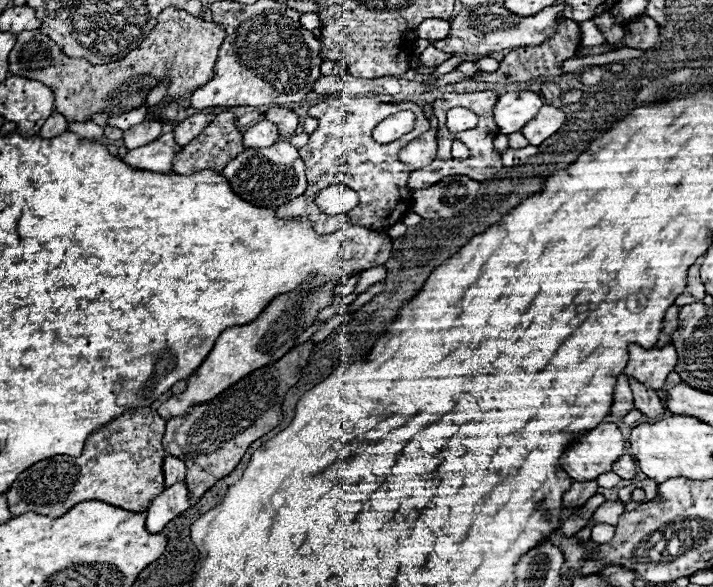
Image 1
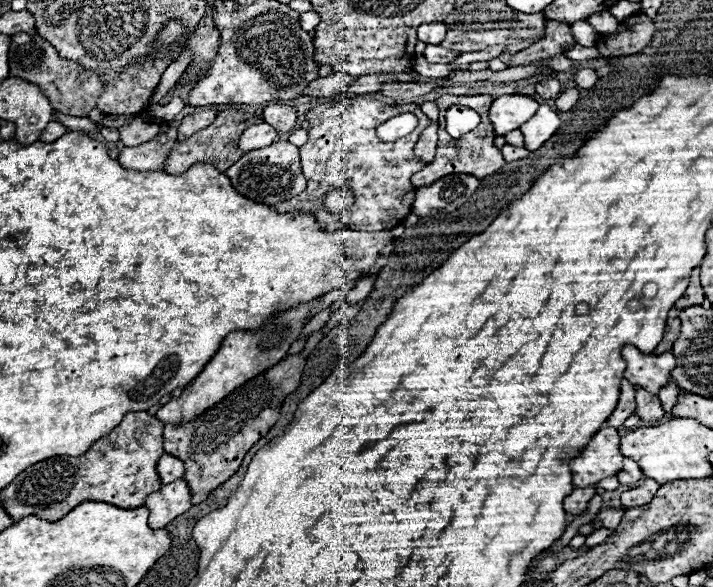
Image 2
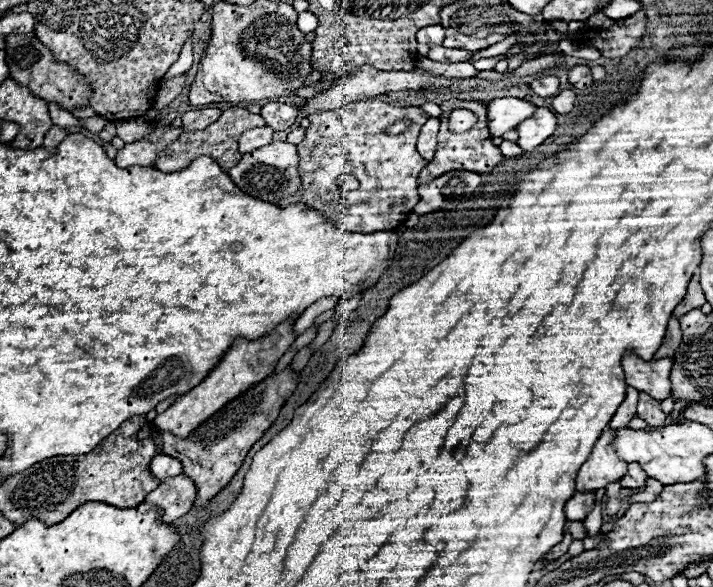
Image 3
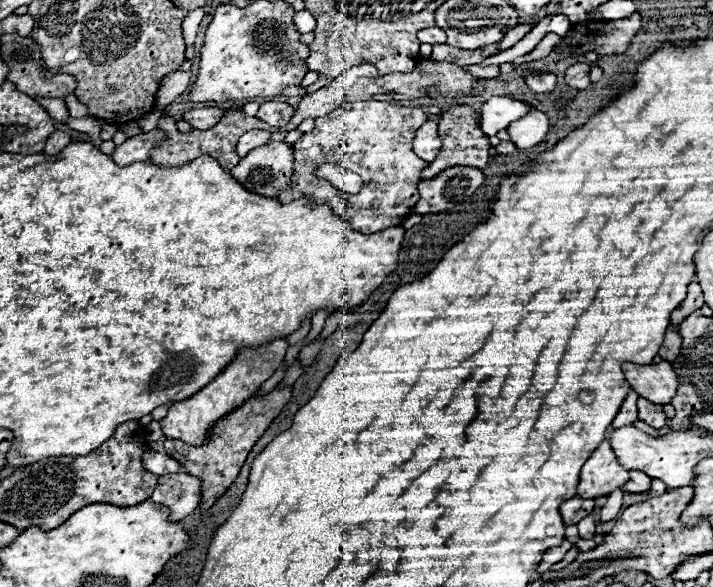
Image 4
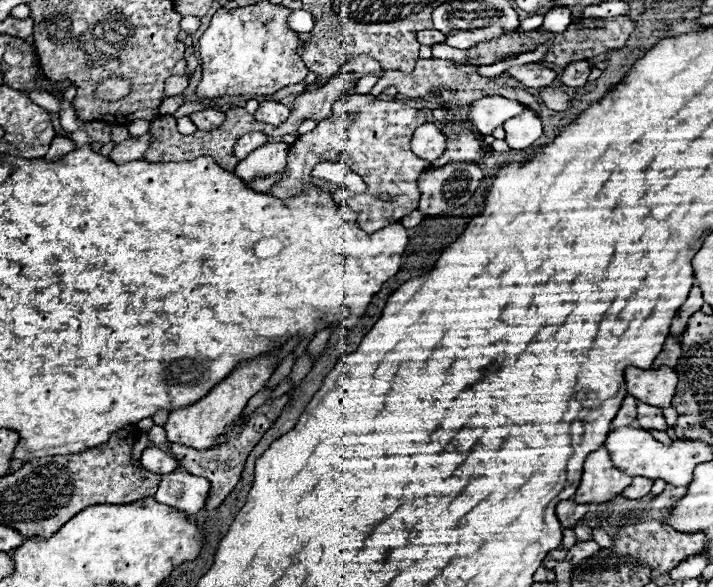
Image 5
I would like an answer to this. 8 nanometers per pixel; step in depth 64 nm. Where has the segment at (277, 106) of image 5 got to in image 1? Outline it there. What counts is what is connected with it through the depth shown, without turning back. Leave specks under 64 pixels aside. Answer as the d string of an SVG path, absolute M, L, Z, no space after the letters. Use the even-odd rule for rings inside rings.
M280 106L270 108L270 110L266 112L266 120L274 122L274 124L278 126L278 132L280 132L282 136L292 136L294 130L296 130L296 126L298 126L298 116L296 116L292 110L280 108Z

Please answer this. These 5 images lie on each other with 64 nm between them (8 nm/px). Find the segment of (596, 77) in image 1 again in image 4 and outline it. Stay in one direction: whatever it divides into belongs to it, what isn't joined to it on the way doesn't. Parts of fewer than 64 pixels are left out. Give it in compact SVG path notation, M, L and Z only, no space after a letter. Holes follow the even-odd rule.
M574 64L566 70L566 84L572 88L586 88L590 84L590 66L588 64Z

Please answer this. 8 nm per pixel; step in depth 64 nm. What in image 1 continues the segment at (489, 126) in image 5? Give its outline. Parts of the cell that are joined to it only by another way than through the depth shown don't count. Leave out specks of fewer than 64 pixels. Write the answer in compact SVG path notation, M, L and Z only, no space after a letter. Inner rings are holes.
M506 92L494 106L494 120L500 134L518 132L528 120L532 120L542 106L542 100L534 92Z

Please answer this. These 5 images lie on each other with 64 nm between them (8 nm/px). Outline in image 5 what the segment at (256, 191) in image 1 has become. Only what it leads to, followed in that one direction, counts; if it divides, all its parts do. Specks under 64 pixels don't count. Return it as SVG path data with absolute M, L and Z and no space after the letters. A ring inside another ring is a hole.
M264 144L260 150L248 154L248 158L240 160L234 174L242 178L250 188L258 192L268 192L272 184L278 182L280 172L286 170L288 144Z

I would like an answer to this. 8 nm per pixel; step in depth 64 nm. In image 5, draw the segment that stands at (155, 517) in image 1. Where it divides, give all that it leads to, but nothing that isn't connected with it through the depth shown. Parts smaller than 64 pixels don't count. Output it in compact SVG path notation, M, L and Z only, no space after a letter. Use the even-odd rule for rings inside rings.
M172 472L164 474L160 488L156 492L156 500L160 504L168 504L186 514L196 514L204 508L208 500L210 482L200 476L192 476L188 472Z

